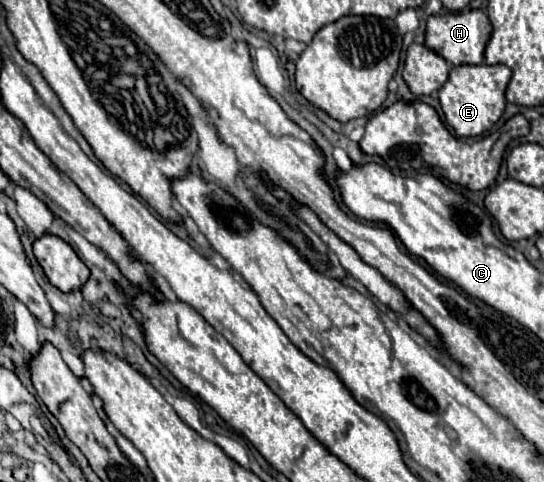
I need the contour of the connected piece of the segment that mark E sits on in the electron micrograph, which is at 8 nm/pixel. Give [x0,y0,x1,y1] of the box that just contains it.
[439,65,511,137]

